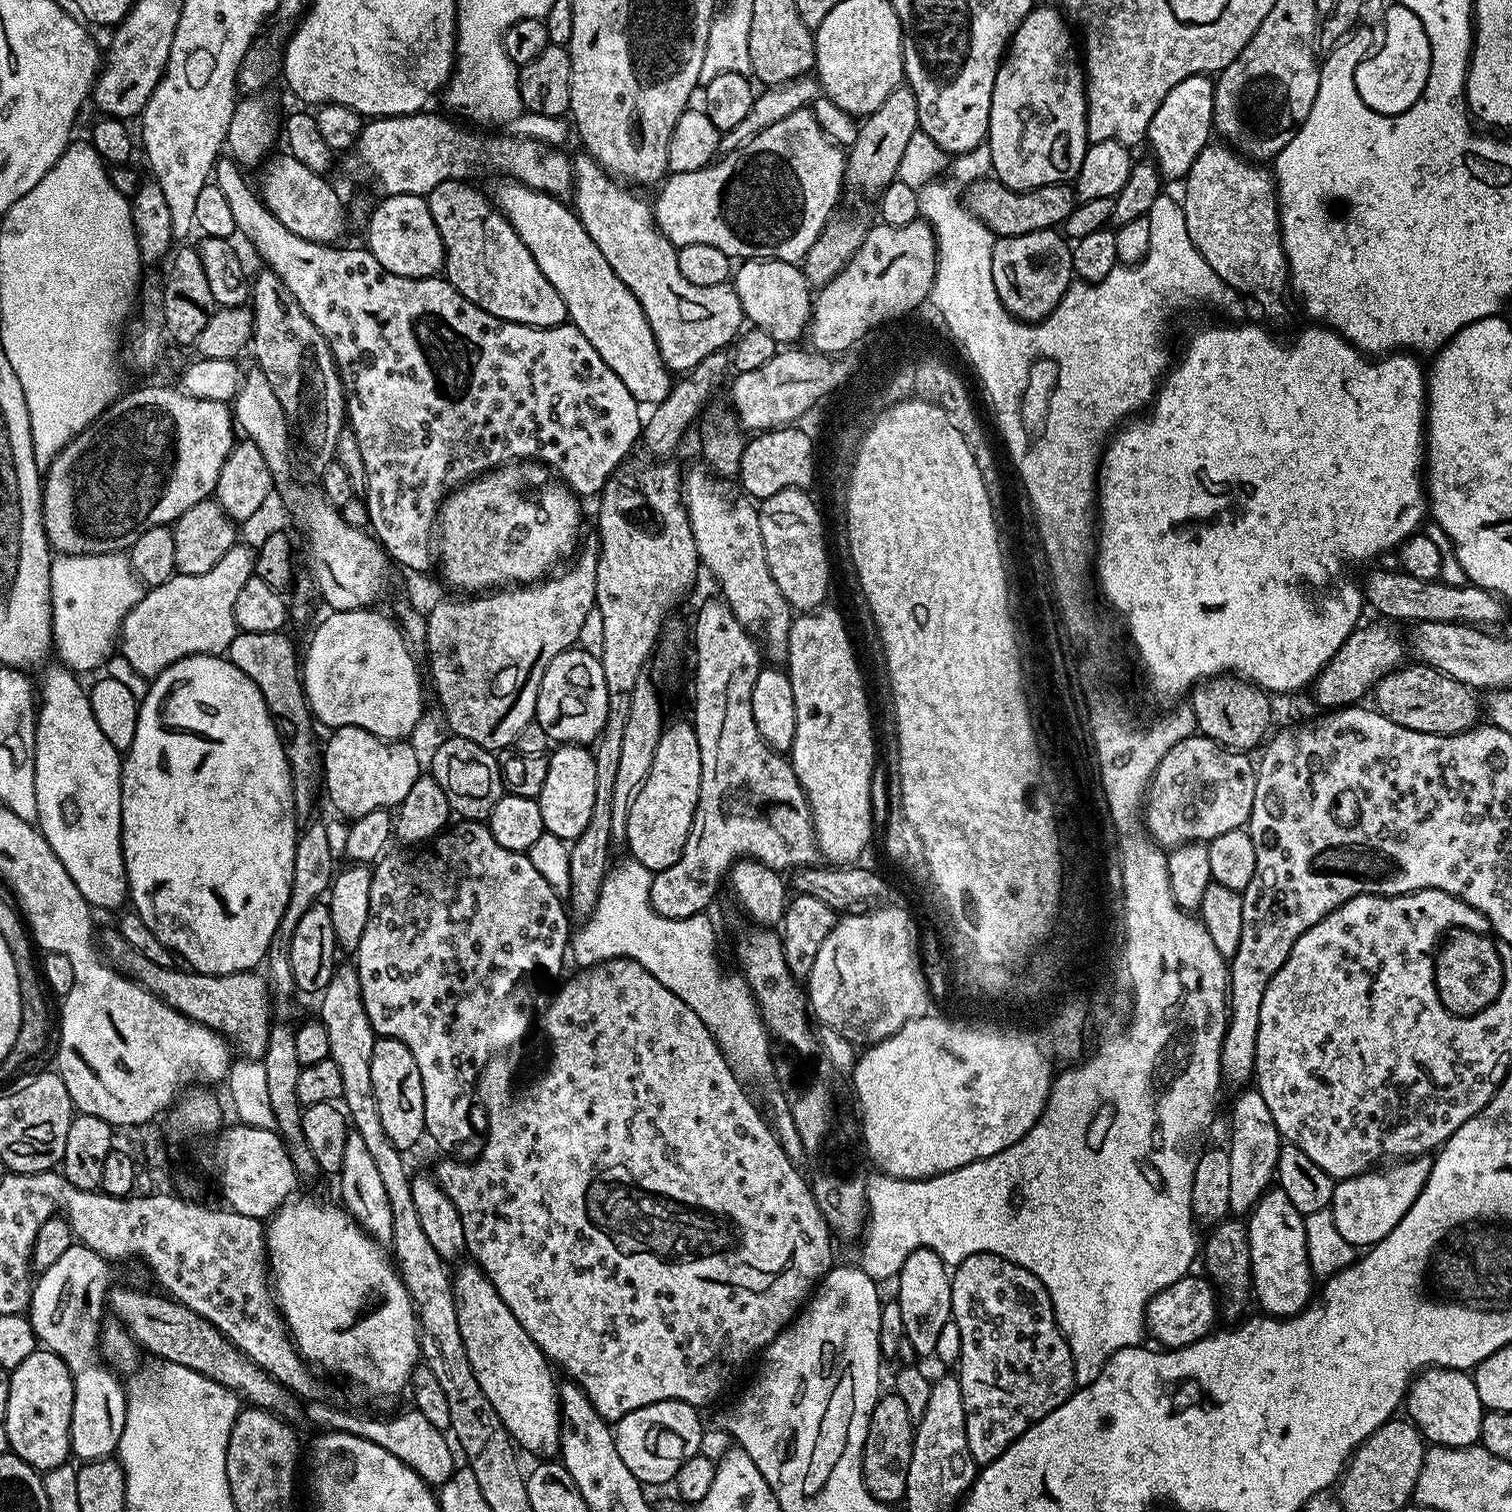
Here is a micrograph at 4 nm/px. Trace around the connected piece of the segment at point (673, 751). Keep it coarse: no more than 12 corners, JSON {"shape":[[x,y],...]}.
{"shape":[[669,723],[623,839],[652,873],[674,866],[698,802],[691,723]]}

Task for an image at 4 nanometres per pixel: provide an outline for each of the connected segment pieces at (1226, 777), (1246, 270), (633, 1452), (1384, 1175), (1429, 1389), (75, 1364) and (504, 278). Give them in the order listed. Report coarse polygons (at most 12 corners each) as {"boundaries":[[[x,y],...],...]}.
{"boundaries":[[[1199,734],[1148,785],[1161,848],[1244,828],[1257,765]],[[1212,142],[1182,207],[1233,293],[1290,288],[1267,167]],[[663,1400],[615,1423],[618,1456],[641,1484],[671,1483],[699,1455],[693,1404]],[[1431,1155],[1339,1181],[1338,1234],[1371,1246],[1414,1206]],[[1425,1368],[1407,1419],[1429,1445],[1469,1448],[1486,1409],[1475,1379]],[[85,1244],[26,1313],[72,1375],[71,1455],[119,1449],[128,1401],[98,1347],[113,1265]],[[485,193],[426,197],[444,272],[499,320],[556,328],[566,302]]]}

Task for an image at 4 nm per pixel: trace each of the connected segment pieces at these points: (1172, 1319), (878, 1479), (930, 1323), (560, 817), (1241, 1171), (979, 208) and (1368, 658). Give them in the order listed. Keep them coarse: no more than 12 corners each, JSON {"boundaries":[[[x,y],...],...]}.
{"boundaries":[[[1205,1275],[1182,1277],[1144,1310],[1165,1349],[1209,1335],[1218,1294]],[[895,1394],[863,1429],[862,1474],[875,1500],[906,1494],[914,1422]],[[916,1248],[902,1262],[894,1299],[904,1338],[935,1357],[952,1319],[949,1265]],[[585,745],[549,755],[537,796],[545,831],[571,842],[590,822],[596,762]],[[1252,1086],[1232,1104],[1232,1214],[1273,1187],[1282,1137]],[[998,179],[967,185],[968,209],[999,238],[1063,225],[1068,182],[1015,192]],[[1391,623],[1358,626],[1310,686],[1318,705],[1359,703],[1406,660]]]}

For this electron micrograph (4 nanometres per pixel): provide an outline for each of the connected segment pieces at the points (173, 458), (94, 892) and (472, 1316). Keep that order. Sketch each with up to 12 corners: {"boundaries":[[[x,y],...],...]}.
{"boundaries":[[[115,400],[42,476],[65,556],[131,549],[216,491],[225,401]],[[77,673],[38,680],[40,833],[93,909],[123,909],[121,753]],[[475,1262],[452,1293],[466,1354],[513,1441],[560,1450],[553,1365]]]}

